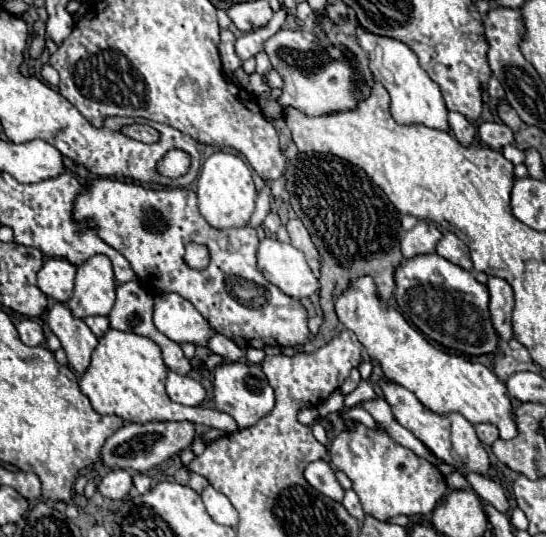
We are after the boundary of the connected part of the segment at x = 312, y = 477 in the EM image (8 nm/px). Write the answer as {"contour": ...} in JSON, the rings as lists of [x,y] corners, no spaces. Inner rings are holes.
{"contour":[[[313,461],[305,469],[305,479],[327,497],[333,497],[335,501],[343,501],[343,487],[339,485],[333,467],[327,461]]]}

